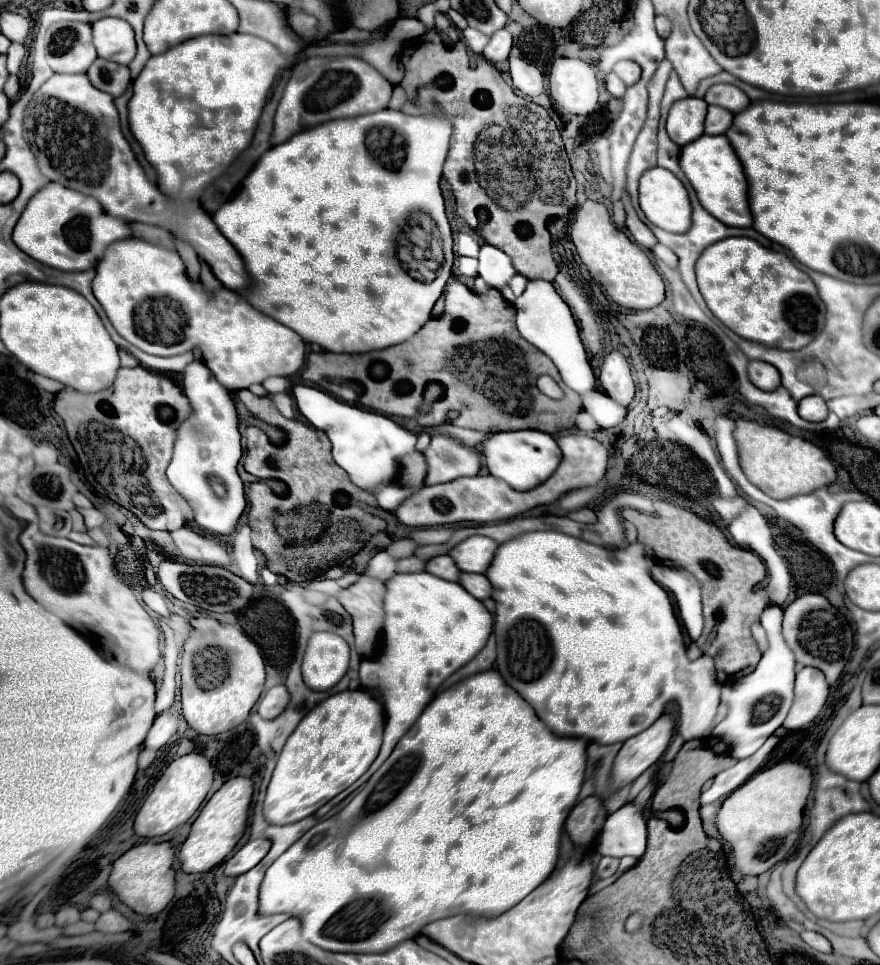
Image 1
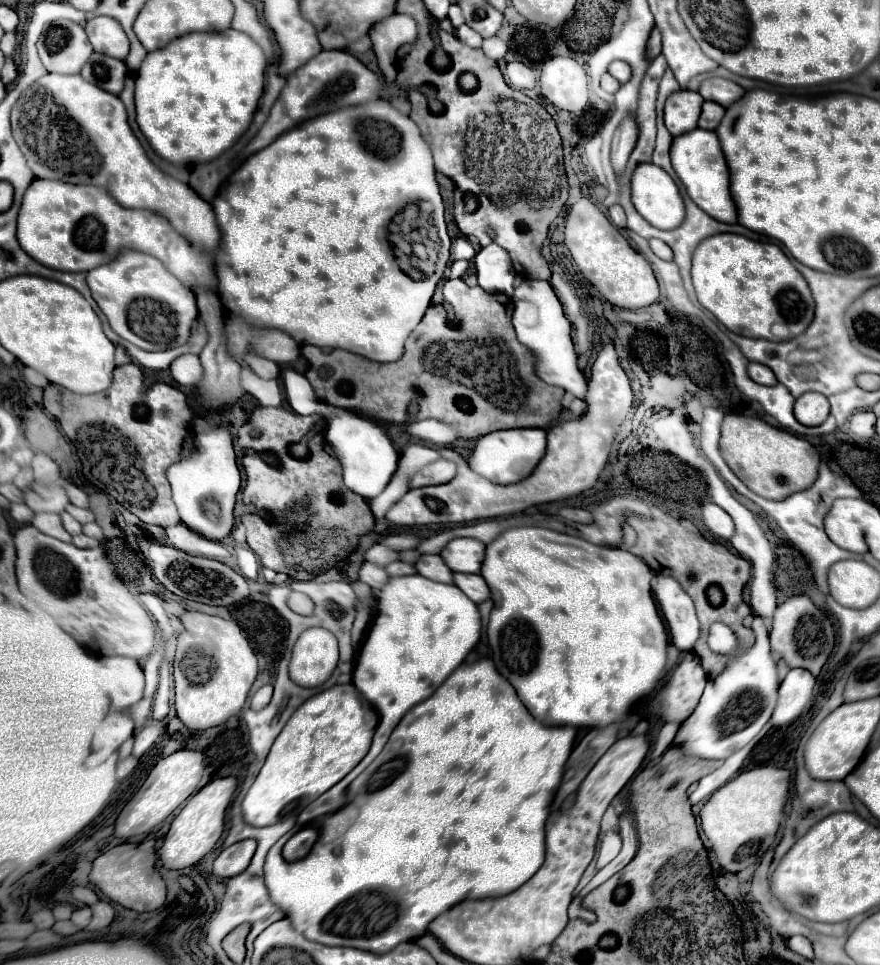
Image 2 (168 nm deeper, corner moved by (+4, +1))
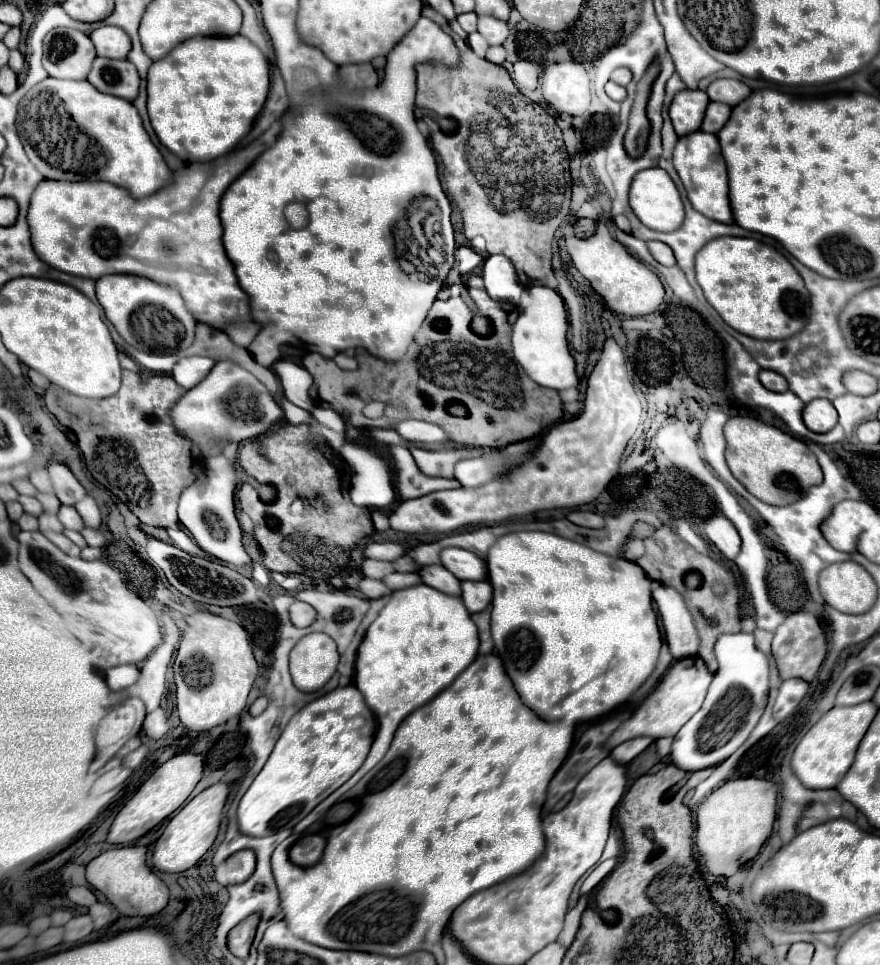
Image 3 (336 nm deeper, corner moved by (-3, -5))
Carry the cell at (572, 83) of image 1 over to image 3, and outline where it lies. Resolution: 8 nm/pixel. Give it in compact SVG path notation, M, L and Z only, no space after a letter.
M576 61L548 65L542 75L542 93L558 113L584 115L590 107L588 73Z

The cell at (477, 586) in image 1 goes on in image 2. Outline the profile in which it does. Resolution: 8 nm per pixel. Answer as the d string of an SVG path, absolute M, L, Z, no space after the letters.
M455 573L455 585L477 605L489 599L489 587L487 587L487 583L483 581L481 575Z

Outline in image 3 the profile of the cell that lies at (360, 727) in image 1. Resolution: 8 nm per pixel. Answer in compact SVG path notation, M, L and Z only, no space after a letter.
M354 685L338 687L302 707L286 725L264 769L242 797L238 805L240 831L252 837L270 835L276 831L272 829L276 815L290 807L294 807L296 821L304 819L362 767L374 741L374 731L374 713L366 707L362 693Z

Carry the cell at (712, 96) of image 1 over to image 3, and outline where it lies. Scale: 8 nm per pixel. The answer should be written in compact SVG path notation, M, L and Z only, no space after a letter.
M716 79L716 81L712 81L712 83L708 85L706 93L708 93L708 97L710 97L712 101L726 103L726 105L734 107L734 105L738 105L742 99L746 99L746 97L752 93L752 89L750 89L746 83L736 81L736 79Z

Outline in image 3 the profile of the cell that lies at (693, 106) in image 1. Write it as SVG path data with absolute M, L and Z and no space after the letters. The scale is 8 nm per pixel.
M692 89L680 91L670 105L670 119L672 119L674 131L680 137L698 131L708 103L710 103L710 99L704 91L698 91L698 89L696 91L692 91Z

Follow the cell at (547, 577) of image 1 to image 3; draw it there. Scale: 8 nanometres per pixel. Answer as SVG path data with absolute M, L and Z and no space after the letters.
M518 531L518 533L508 533L502 535L494 547L488 551L488 575L490 583L494 587L494 599L492 599L492 639L496 645L498 657L504 661L506 673L510 675L522 703L530 707L540 719L544 721L572 721L572 723L588 723L594 719L600 719L614 711L618 705L628 701L630 695L634 695L640 685L652 675L658 663L658 655L662 649L662 635L658 629L658 617L652 609L652 593L650 585L652 579L646 575L646 571L622 557L610 557L604 553L598 553L582 543L564 539L554 533L544 533L544 531Z

